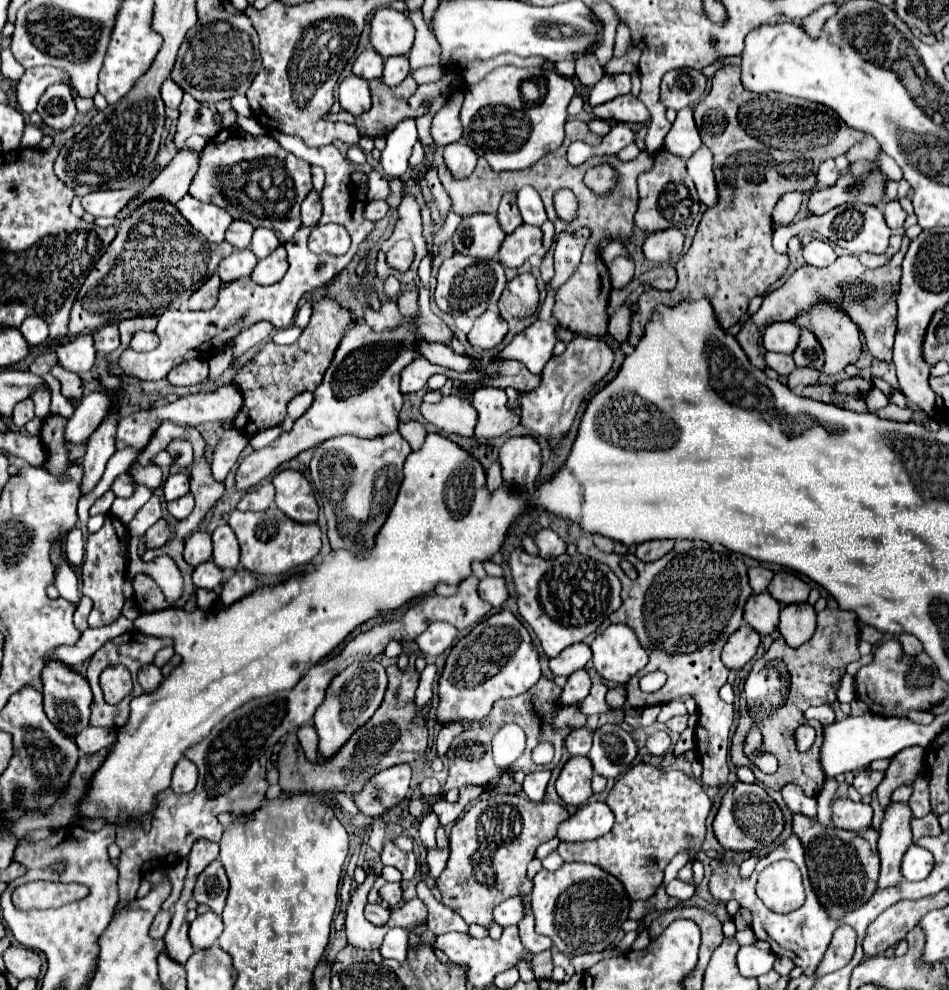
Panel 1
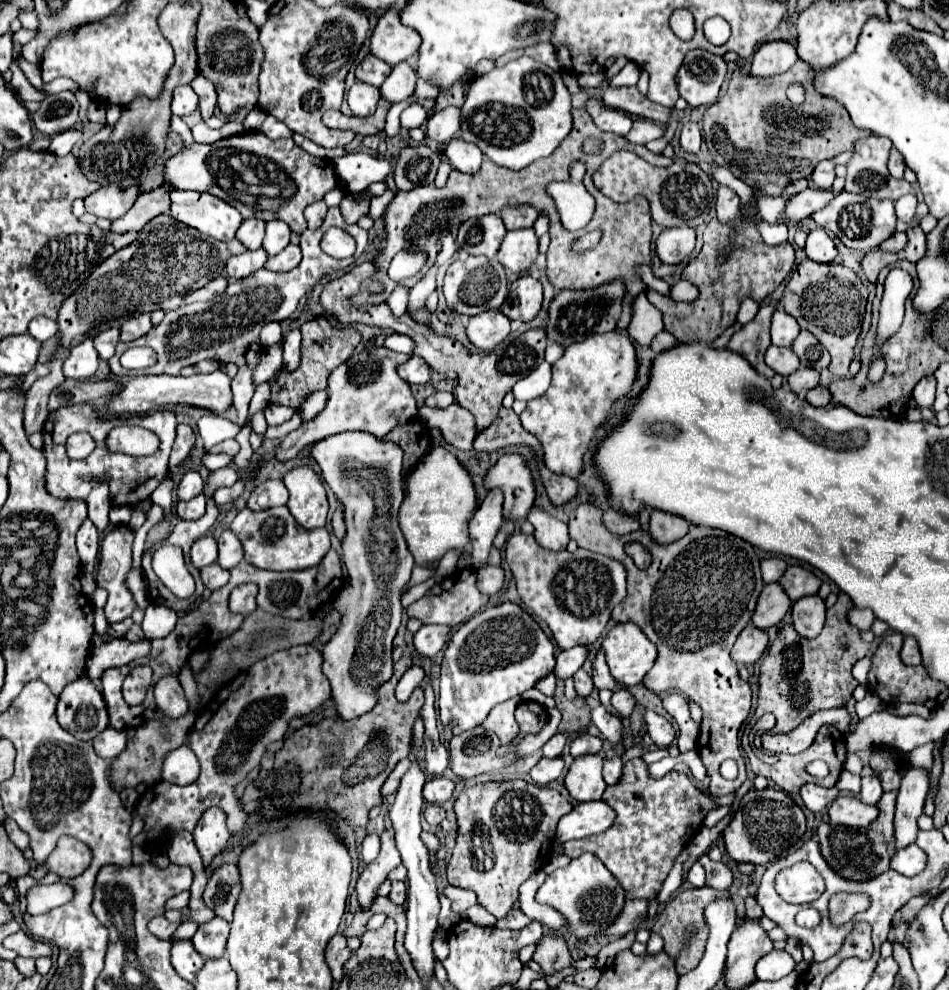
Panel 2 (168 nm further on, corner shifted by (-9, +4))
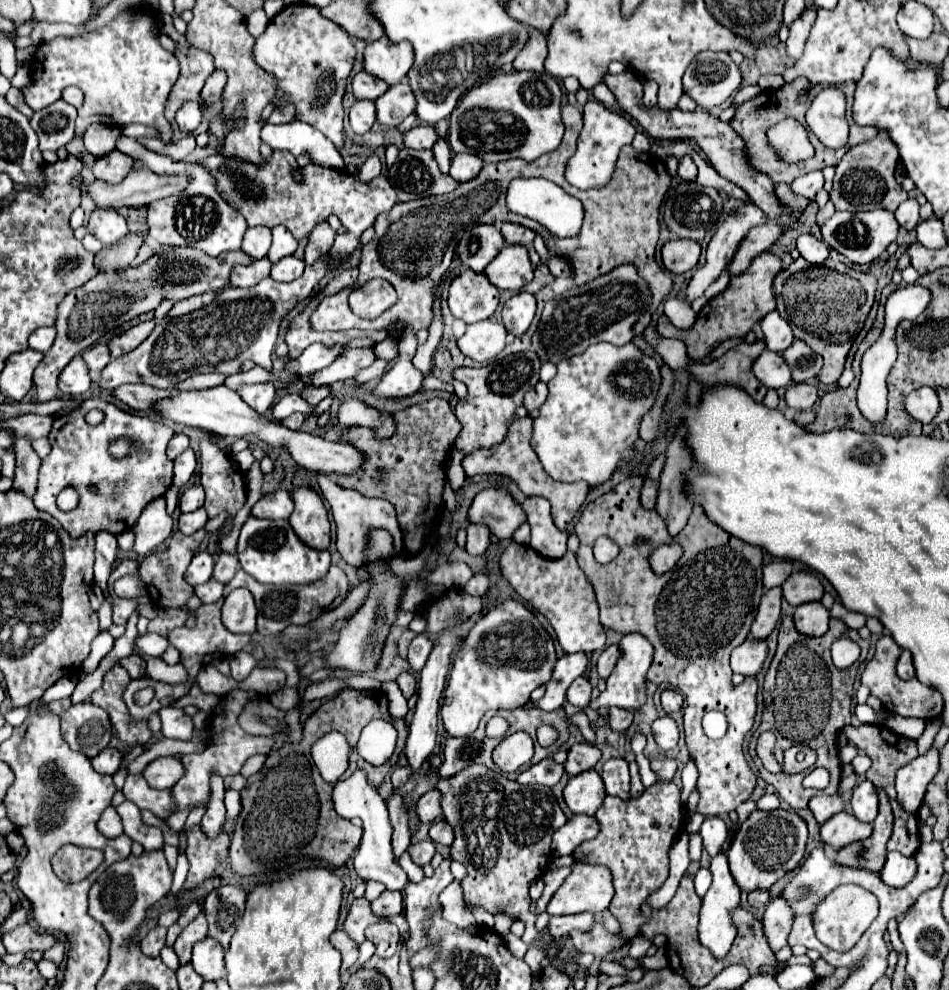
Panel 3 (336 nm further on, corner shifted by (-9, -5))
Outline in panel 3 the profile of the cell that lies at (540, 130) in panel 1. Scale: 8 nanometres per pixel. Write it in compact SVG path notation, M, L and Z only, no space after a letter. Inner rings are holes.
M513 71L503 73L487 83L473 87L461 103L449 115L449 145L455 153L473 153L483 163L497 163L509 159L523 159L525 163L537 161L541 155L553 153L565 133L565 125L561 121L561 87L549 73L533 73L533 71Z

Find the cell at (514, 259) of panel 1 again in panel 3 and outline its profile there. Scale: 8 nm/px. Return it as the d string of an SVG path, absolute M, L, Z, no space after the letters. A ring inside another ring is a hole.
M505 245L485 269L489 281L499 289L521 289L533 279L533 265L525 245Z

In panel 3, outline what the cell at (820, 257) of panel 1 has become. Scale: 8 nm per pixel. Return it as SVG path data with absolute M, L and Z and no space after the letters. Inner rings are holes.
M799 235L797 237L797 249L799 249L801 257L807 259L809 265L819 265L829 257L827 245L813 235Z

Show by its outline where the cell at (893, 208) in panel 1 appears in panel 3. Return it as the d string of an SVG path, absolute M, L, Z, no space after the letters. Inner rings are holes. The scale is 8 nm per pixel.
M907 199L905 203L901 203L895 211L895 219L901 227L905 229L915 229L919 223L919 203L915 199Z

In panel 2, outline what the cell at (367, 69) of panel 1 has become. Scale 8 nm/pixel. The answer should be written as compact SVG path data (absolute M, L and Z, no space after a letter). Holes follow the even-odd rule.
M367 54L363 58L363 62L355 68L355 78L365 82L365 84L371 84L371 86L381 86L385 82L385 78L389 76L391 72L391 66L381 62L379 58L375 58L373 54Z

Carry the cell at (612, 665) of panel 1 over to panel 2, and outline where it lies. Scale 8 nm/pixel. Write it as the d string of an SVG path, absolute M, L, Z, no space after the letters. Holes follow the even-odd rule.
M631 622L617 624L607 634L603 652L607 654L611 676L625 688L637 686L657 658L655 644Z

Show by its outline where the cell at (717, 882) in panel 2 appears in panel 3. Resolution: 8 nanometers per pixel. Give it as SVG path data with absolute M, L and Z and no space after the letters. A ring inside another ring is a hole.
M723 851L711 859L709 869L713 873L713 883L711 883L711 889L707 891L707 895L703 897L703 907L699 913L699 941L711 951L711 955L717 961L721 961L727 957L727 953L733 945L733 939L737 937L737 927L733 923L731 913L733 913L733 909L739 907L739 887L727 867L727 857Z

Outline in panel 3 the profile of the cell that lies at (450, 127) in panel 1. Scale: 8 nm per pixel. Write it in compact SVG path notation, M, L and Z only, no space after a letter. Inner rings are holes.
M417 125L403 135L403 143L409 149L433 149L437 139L439 139L437 129L431 125Z

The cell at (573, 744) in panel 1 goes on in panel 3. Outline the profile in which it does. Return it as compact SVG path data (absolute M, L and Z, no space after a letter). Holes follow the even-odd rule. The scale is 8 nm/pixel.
M575 743L569 749L565 771L569 775L579 775L585 769L593 769L599 759L601 759L601 751L593 743Z

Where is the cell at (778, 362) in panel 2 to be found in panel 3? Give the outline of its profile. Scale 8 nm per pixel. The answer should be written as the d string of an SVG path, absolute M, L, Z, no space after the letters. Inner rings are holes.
M765 349L759 359L753 363L753 373L757 379L761 379L761 383L765 383L765 387L787 387L791 383L791 371L783 359L781 353L773 353L769 349Z

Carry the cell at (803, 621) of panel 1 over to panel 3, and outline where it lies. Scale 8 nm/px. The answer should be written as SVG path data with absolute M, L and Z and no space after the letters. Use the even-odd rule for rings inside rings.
M805 603L795 609L795 629L807 637L821 637L829 629L829 611L819 603Z

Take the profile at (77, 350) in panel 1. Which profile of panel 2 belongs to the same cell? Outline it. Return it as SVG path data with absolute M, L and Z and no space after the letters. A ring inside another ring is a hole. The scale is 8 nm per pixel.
M87 338L69 350L69 356L63 364L63 374L65 374L65 378L87 380L95 374L97 364L99 364L97 350L95 350L91 338Z

